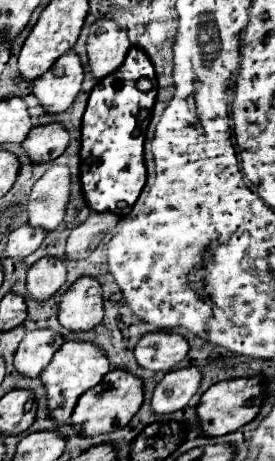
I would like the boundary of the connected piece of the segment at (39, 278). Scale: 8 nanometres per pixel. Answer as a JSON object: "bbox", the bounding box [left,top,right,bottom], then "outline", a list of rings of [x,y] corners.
{"bbox":[27,256,65,302],"outline":[[[45,256],[37,260],[27,272],[27,292],[37,302],[47,302],[65,282],[65,264],[61,258]]]}

